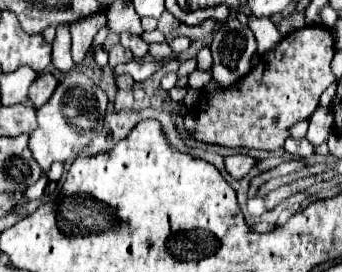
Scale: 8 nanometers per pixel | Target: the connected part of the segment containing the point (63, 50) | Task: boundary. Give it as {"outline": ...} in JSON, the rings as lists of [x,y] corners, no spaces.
{"outline":[[[59,24],[59,28],[57,28],[57,36],[53,40],[53,66],[61,72],[67,72],[75,66],[71,60],[69,24]]]}

